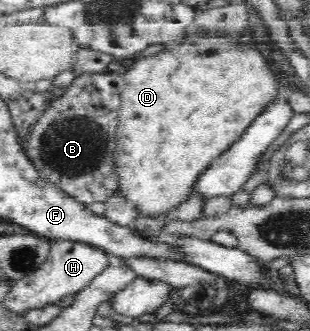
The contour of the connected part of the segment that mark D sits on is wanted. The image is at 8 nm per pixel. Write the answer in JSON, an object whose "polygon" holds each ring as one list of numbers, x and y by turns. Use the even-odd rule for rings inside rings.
{"polygon":[[195,25,191,27,189,32,187,37,183,39,183,43,179,42,172,45,170,46,170,51,162,51,155,57,136,61,124,75,125,89,120,95,121,105,117,112,117,144,115,151,113,151,114,181,117,184,118,193,125,198,127,203,134,205,137,210,137,217,165,217,165,215,177,211,195,193,201,173,207,171,212,162,224,155,225,151,231,149,241,138,241,135,245,133,253,118,264,109,265,104,277,97,277,85,281,82,280,77,272,74,266,59,257,50,235,49,235,46,241,46,241,44,230,44,227,38,219,39,201,36,195,30]]}

